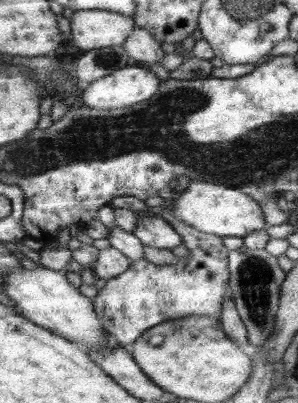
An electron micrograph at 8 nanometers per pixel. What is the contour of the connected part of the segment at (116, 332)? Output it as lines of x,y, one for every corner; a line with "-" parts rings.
167,209
160,217
179,232
189,250
188,255
176,257
176,261
168,265
154,264
144,258
131,261
127,272
109,279
92,299
111,339
127,349
156,324
186,316
214,316
220,321
223,314
223,302
231,281
231,250
222,243
221,236
200,232
192,225
173,218

